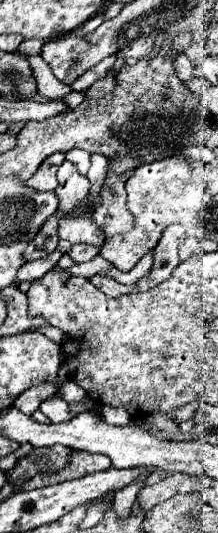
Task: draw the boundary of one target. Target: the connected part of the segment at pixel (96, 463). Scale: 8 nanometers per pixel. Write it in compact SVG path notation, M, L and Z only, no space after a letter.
M74 451L68 467L64 467L64 471L60 471L60 475L56 473L56 477L60 481L68 481L68 479L92 475L96 471L106 471L106 469L114 469L106 455L92 455L92 453L84 453L84 451Z

